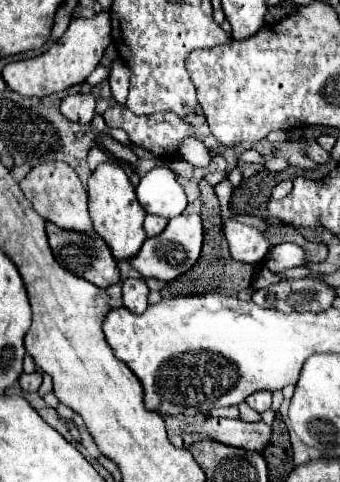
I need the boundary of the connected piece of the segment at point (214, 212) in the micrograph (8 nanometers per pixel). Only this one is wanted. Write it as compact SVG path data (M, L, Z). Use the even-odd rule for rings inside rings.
M200 180L200 192L202 192L202 222L204 222L204 246L202 254L192 270L182 274L182 278L176 278L172 282L166 282L162 288L162 298L174 298L174 296L194 296L194 294L208 294L208 292L220 292L226 296L236 296L242 288L252 286L254 274L260 268L258 264L244 264L238 262L230 256L226 238L222 234L222 216L220 216L220 204L214 194L214 188L206 182ZM188 276L188 278L184 278Z

